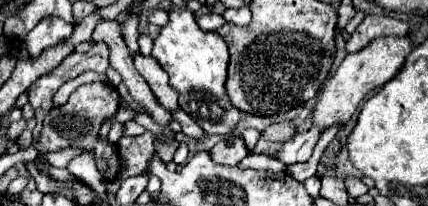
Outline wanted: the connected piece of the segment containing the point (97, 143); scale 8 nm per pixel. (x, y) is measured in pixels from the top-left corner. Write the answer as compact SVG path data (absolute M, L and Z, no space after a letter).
M92 82L92 84L80 86L76 92L72 92L70 100L64 106L56 106L48 112L48 116L44 118L44 128L38 142L32 144L28 150L24 150L24 158L22 158L24 164L32 162L38 152L56 152L68 146L76 146L76 148L82 148L84 152L92 150L96 166L102 172L102 176L108 182L114 180L120 170L120 153L116 144L111 144L107 139L100 139L99 130L102 120L116 112L118 112L118 92L114 90L112 84Z

